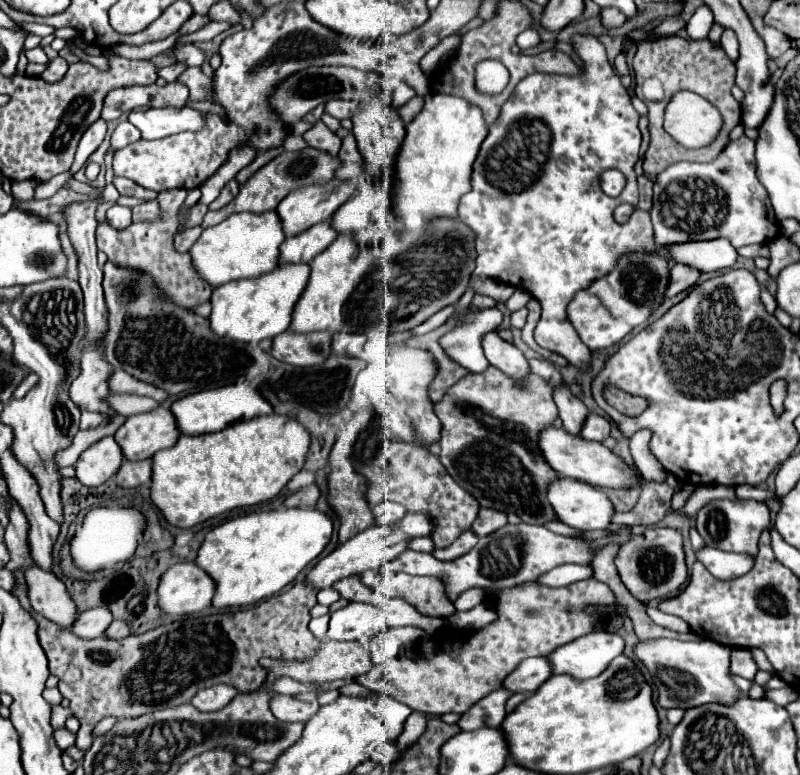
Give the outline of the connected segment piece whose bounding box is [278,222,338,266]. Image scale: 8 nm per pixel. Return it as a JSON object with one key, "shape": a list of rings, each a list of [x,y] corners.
{"shape":[[[320,222],[298,236],[286,238],[280,246],[278,264],[286,266],[286,264],[310,262],[314,256],[318,256],[322,250],[326,250],[334,242],[336,236],[338,236],[336,230],[332,230],[328,222]]]}

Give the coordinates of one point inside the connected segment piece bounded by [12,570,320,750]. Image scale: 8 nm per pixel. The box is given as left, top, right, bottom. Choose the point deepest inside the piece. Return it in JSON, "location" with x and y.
{"location":[167,666]}

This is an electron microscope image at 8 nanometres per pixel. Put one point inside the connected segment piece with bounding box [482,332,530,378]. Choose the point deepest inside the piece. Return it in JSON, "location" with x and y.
{"location":[502,354]}

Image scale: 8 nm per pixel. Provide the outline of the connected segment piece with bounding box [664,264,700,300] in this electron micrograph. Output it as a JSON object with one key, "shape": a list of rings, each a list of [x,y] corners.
{"shape":[[[674,264],[674,266],[670,268],[668,290],[666,290],[666,294],[664,294],[664,300],[670,300],[670,298],[674,298],[678,292],[694,286],[696,280],[698,280],[698,276],[700,276],[700,272],[696,272],[696,270],[692,270],[692,268],[684,268],[684,266],[680,266],[680,264]]]}

